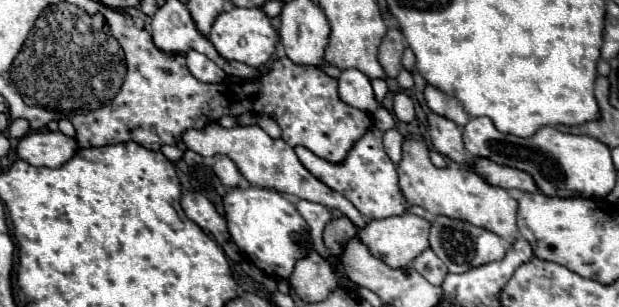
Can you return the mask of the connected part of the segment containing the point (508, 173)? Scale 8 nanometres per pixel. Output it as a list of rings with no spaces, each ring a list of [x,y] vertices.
[[[478,158],[472,166],[476,174],[486,178],[490,184],[500,188],[518,188],[526,192],[536,192],[534,180],[528,174],[522,174],[522,170],[510,170],[504,166],[494,166],[494,162],[486,162],[486,158]]]

